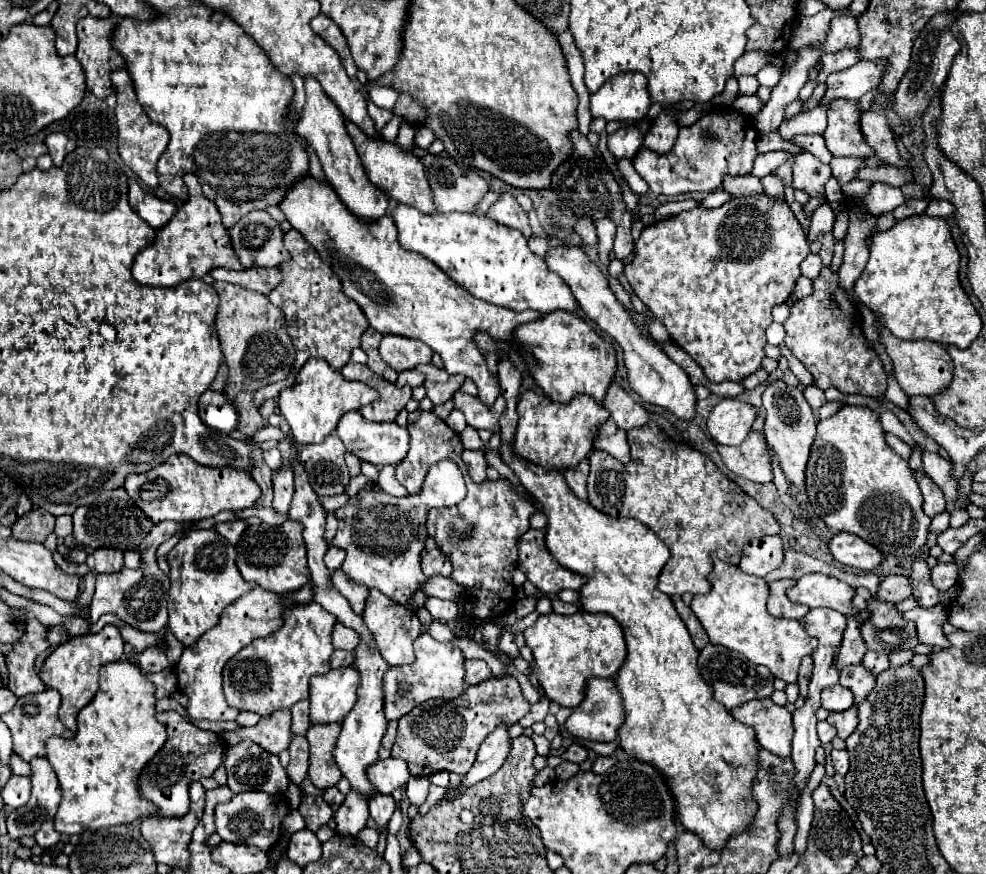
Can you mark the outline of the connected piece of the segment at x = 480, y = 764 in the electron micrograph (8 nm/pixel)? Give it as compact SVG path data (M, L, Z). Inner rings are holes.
M501 724L481 744L479 756L475 758L475 764L463 776L463 780L455 788L447 788L445 794L435 802L435 806L443 804L445 800L455 800L455 796L459 796L459 792L463 792L463 788L469 788L471 784L477 784L479 780L485 780L487 776L493 776L503 766L503 762L509 754L509 748L511 748L511 738L507 734L507 726Z

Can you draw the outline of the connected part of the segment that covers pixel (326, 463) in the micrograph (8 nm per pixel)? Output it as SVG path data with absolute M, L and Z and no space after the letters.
M337 432L329 434L323 444L307 444L301 448L301 462L309 474L309 482L317 496L341 494L349 484L345 466L345 446Z

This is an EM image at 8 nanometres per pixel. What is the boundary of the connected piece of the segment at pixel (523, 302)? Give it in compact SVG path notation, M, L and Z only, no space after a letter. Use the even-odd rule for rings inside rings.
M403 204L393 208L391 218L399 230L399 242L403 248L419 252L435 262L449 278L473 296L517 312L537 310L547 314L553 310L567 310L579 314L579 302L567 284L555 272L547 270L543 258L529 250L527 238L519 230L497 224L487 216L461 212L429 216Z

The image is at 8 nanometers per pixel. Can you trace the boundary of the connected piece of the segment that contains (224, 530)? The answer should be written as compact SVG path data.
M233 520L233 522L215 524L215 530L217 530L221 536L225 536L229 542L233 542L233 544L239 542L241 534L245 532L245 528L247 528L247 522L245 522L245 520Z

